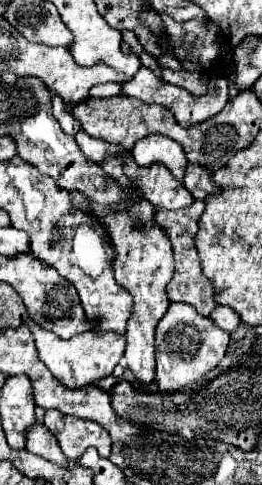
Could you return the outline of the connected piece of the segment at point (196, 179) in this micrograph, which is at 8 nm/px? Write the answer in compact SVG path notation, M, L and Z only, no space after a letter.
M189 162L183 184L185 184L185 188L189 188L189 192L195 196L195 200L207 200L211 194L219 192L219 186L211 180L211 174L207 172L207 168L203 168L201 164L195 164L195 162Z

